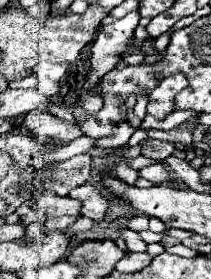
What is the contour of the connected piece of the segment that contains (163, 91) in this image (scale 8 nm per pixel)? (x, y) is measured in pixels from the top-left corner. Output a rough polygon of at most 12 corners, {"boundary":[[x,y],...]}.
{"boundary":[[182,72],[162,78],[148,94],[146,112],[162,120],[188,86]]}

